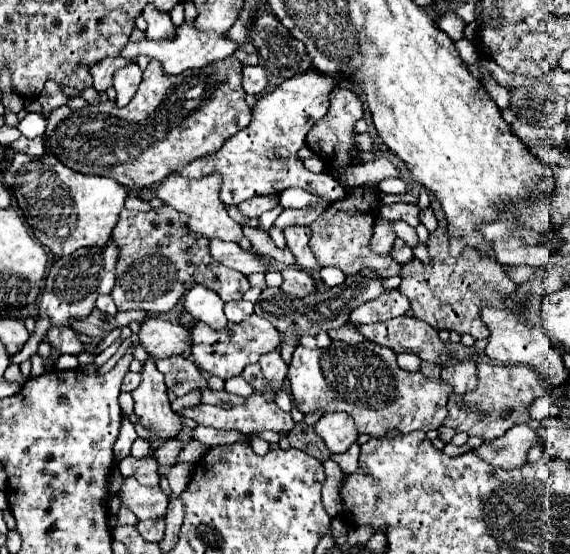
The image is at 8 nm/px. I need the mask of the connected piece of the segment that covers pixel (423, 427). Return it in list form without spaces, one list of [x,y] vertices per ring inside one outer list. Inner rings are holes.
[[[337,341],[337,345],[329,345],[325,349],[307,349],[299,345],[293,353],[293,359],[289,363],[289,373],[287,379],[291,381],[291,395],[295,407],[303,413],[313,413],[313,411],[325,411],[325,413],[335,413],[335,411],[345,411],[355,419],[357,431],[367,433],[371,437],[385,437],[387,431],[397,431],[397,433],[411,433],[411,431],[423,431],[427,433],[429,429],[437,429],[443,425],[445,415],[447,415],[447,399],[453,393],[453,387],[445,383],[443,379],[431,381],[423,377],[421,371],[411,373],[405,371],[397,365],[397,353],[389,347],[381,347],[379,343],[373,341],[363,341],[357,345],[347,345],[343,341]]]

